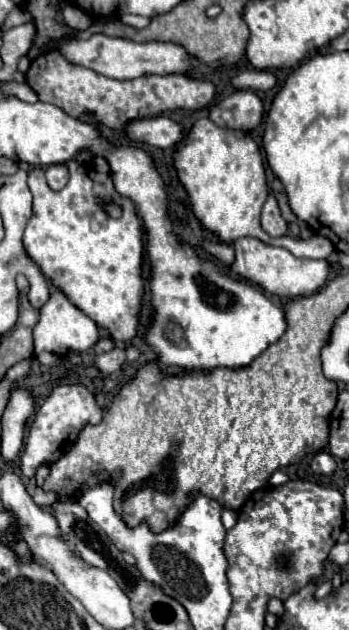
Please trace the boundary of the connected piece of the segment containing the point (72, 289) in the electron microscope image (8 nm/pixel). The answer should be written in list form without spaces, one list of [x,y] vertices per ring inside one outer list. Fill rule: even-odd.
[[[74,159],[66,165],[70,169],[70,181],[60,191],[48,187],[40,167],[28,171],[28,187],[34,203],[32,217],[24,229],[24,249],[42,273],[98,327],[108,331],[114,341],[132,341],[138,335],[144,297],[144,243],[136,207],[114,189],[108,173],[98,173],[94,167],[80,165]],[[102,199],[116,201],[124,211],[122,217],[112,219],[106,215],[98,205]]]

